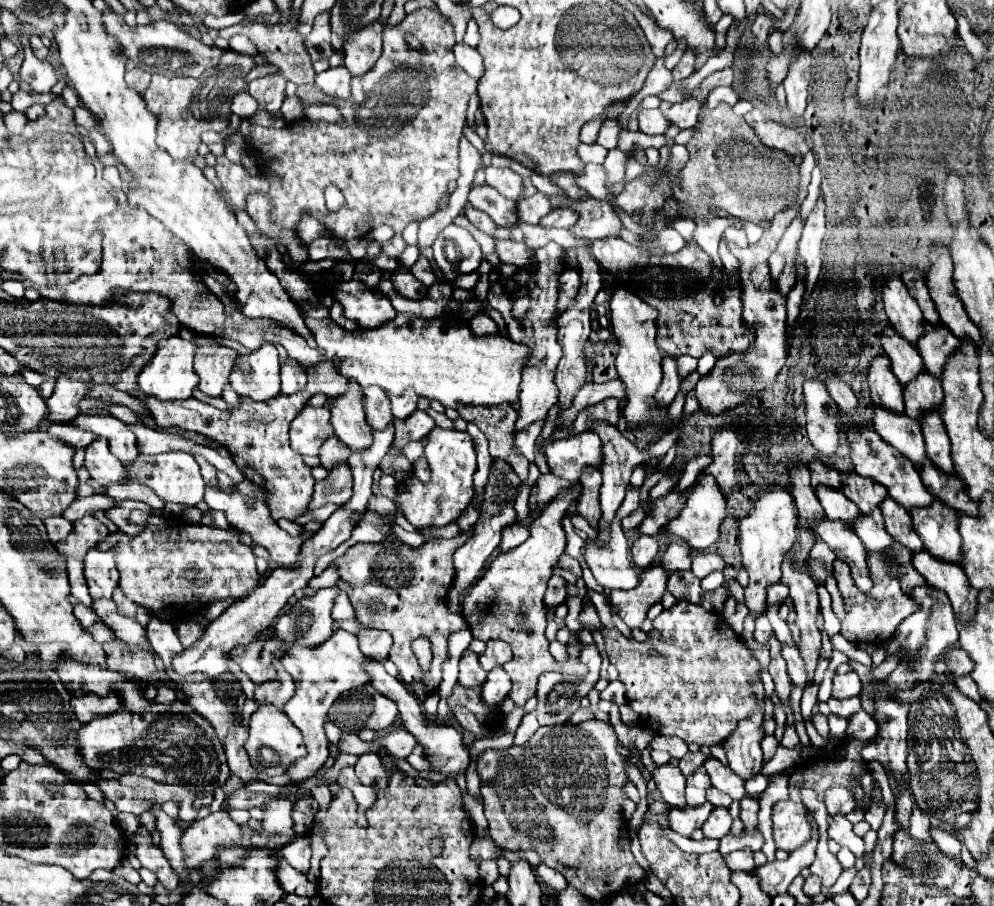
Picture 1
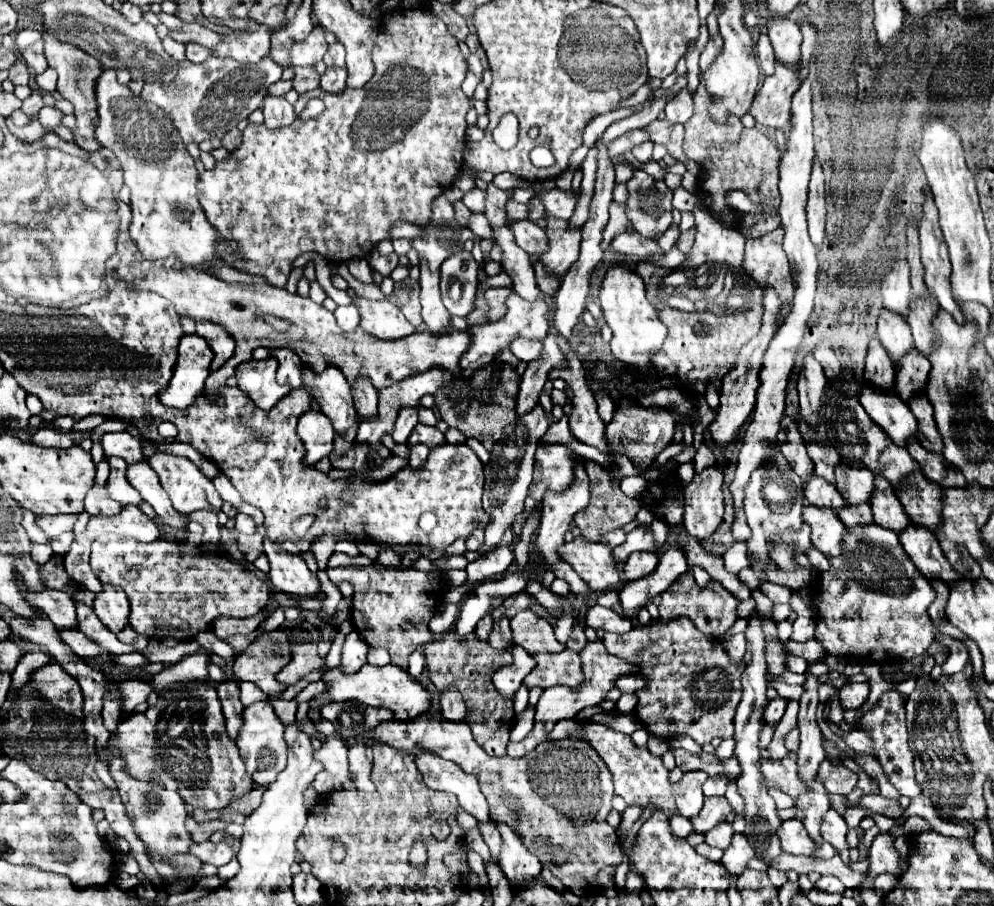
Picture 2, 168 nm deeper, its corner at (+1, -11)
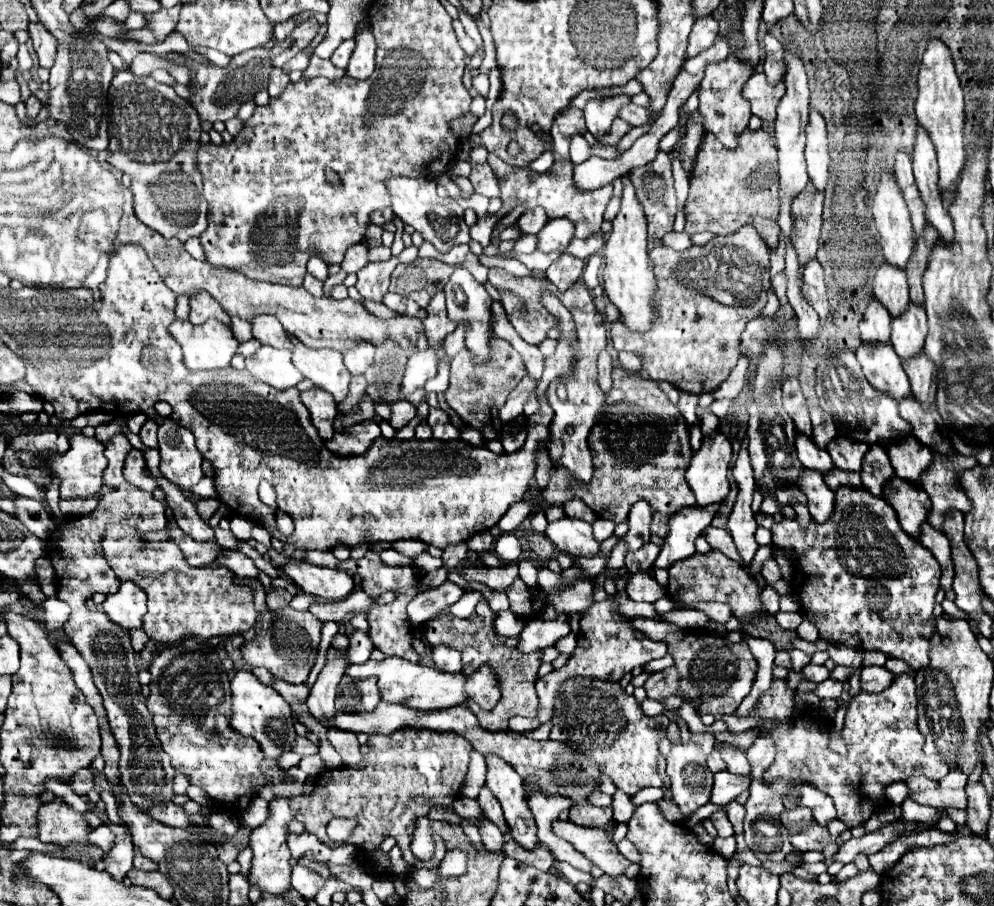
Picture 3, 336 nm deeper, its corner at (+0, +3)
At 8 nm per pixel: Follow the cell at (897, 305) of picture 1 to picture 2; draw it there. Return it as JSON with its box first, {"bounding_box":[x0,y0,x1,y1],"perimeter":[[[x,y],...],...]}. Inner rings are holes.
{"bounding_box":[881,258,911,316],"perimeter":[[[895,258],[889,274],[881,286],[883,306],[907,316],[911,302],[911,284],[909,284],[909,262],[905,258]]]}

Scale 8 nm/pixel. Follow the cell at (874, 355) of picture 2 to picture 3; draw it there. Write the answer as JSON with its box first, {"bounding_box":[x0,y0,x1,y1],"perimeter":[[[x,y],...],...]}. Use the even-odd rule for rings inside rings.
{"bounding_box":[860,298,892,344],"perimeter":[[[872,298],[872,302],[866,308],[864,320],[860,322],[862,340],[872,344],[888,344],[890,324],[892,324],[892,318],[888,316],[888,310],[876,298]]]}

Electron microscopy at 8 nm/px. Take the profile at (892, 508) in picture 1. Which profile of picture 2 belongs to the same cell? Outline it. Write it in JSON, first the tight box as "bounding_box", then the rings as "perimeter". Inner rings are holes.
{"bounding_box":[869,474,909,534],"perimeter":[[[879,474],[875,476],[875,498],[871,498],[869,504],[875,514],[873,518],[879,526],[885,526],[897,534],[909,526],[909,518],[895,490],[891,490],[891,482],[887,482],[887,478],[879,478]]]}

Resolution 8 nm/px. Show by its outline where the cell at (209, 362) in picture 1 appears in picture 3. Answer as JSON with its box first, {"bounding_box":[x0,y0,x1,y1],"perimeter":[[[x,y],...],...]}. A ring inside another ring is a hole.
{"bounding_box":[190,292,230,326],"perimeter":[[[198,292],[190,298],[190,322],[206,322],[210,318],[216,318],[230,326],[230,316],[220,308],[218,300],[212,298],[208,292]]]}

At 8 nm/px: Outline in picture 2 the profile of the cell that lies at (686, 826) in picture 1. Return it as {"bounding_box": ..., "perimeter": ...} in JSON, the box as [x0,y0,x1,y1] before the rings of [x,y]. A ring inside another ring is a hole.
{"bounding_box":[691,796,733,834],"perimeter":[[[725,796],[723,798],[705,798],[703,810],[695,818],[691,818],[691,824],[695,826],[695,832],[705,834],[707,830],[711,830],[719,822],[723,822],[725,816],[731,812],[733,812],[733,808],[729,806]]]}

